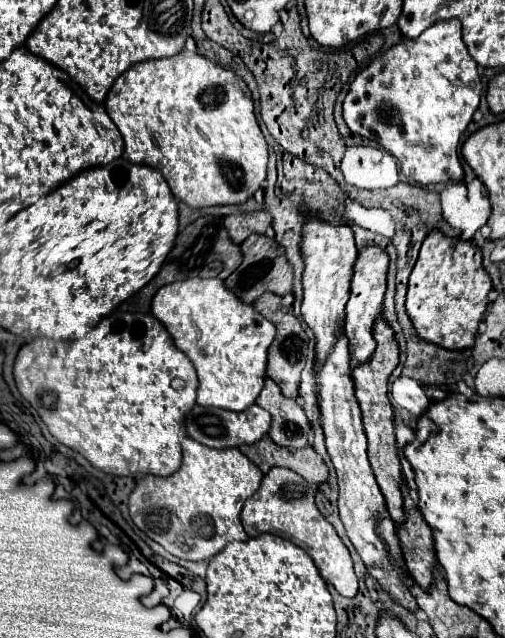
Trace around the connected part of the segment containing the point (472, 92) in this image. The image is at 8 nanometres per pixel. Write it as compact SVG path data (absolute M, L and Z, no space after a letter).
M438 20L416 40L402 38L400 44L388 48L374 58L350 84L350 90L342 104L342 114L348 128L362 138L378 142L400 164L406 178L418 184L438 184L450 180L462 180L464 170L458 156L458 144L462 132L472 122L472 114L480 104L482 82L478 64L470 58L466 44L462 42L462 26L458 20Z

